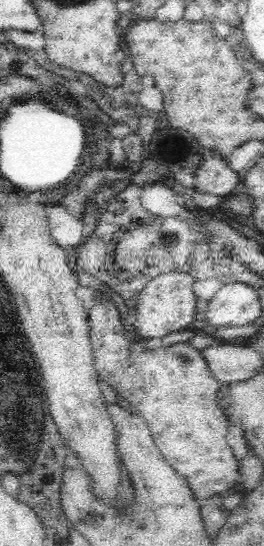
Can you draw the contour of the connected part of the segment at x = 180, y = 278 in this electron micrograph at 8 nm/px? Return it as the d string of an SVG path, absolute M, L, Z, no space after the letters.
M172 271L152 278L144 290L140 291L137 308L130 321L136 329L137 336L141 336L142 340L149 340L190 329L196 314L196 296L193 288L195 283L196 280L188 271Z

